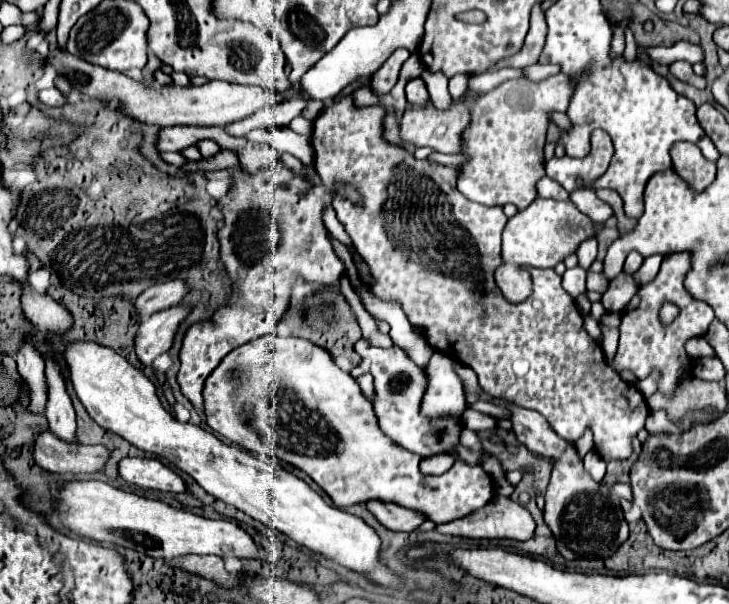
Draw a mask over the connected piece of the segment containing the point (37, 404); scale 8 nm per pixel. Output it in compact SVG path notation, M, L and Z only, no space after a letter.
M24 340L18 348L18 370L22 380L26 382L32 412L44 412L46 406L46 378L44 378L44 358L34 348L30 340Z

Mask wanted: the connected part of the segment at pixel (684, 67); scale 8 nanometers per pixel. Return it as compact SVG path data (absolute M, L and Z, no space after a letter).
M672 64L670 72L680 80L694 80L694 72L690 64Z

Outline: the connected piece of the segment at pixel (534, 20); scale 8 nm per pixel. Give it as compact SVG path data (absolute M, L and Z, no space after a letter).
M534 4L532 18L530 18L530 30L528 30L524 48L516 56L512 56L512 58L508 58L504 62L498 62L490 70L498 70L498 68L506 68L506 66L526 68L526 66L536 64L540 54L542 54L544 42L546 42L546 32L548 32L548 26L546 26L546 20L544 20L544 10L540 8L540 4Z

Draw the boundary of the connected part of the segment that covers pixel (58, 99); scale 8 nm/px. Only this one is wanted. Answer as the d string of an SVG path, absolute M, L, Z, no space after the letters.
M56 86L52 88L46 88L46 90L40 90L40 102L44 106L64 106L70 102L68 96L64 96Z

